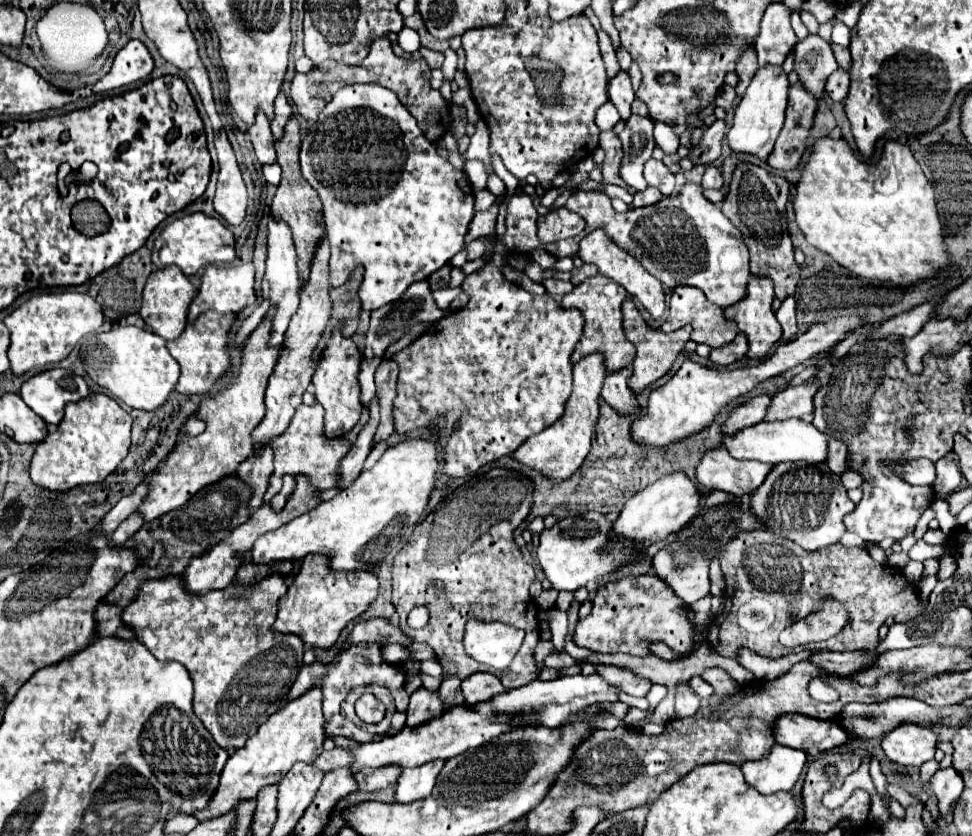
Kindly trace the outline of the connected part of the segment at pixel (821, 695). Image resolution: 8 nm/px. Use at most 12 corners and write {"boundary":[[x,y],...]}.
{"boundary":[[820,679],[808,691],[816,701],[832,703],[838,697]]}

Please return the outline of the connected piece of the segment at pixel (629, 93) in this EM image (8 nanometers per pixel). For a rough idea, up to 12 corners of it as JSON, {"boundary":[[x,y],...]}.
{"boundary":[[628,73],[610,81],[608,95],[624,121],[636,97]]}

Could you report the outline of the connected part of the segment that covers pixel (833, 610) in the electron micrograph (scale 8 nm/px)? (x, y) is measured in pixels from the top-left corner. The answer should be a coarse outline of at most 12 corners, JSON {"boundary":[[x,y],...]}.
{"boundary":[[826,599],[822,611],[784,629],[779,641],[791,649],[826,641],[842,631],[844,605]]}

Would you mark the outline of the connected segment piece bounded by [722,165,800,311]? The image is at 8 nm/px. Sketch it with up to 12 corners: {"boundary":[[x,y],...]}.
{"boundary":[[738,165],[722,213],[774,283],[772,311],[800,267],[786,231],[790,183]]}

